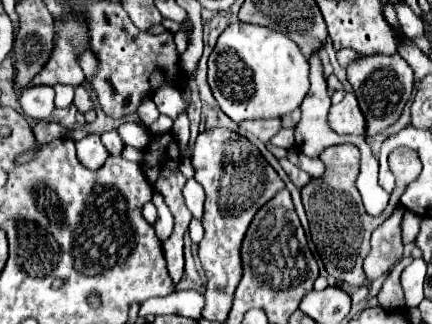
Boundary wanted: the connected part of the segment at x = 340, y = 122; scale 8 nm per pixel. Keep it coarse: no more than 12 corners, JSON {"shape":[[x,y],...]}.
{"shape":[[354,94],[330,108],[338,134],[366,134],[366,118]]}

